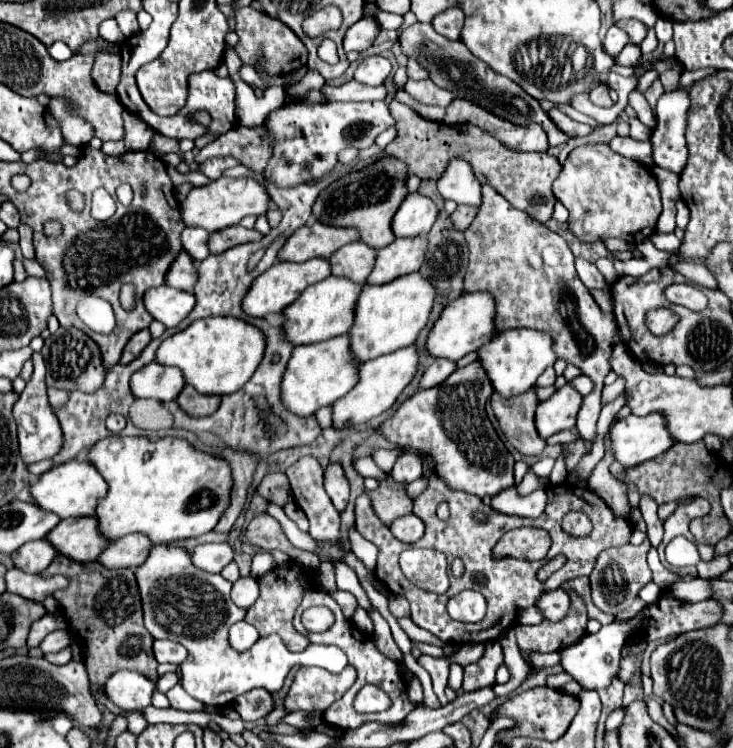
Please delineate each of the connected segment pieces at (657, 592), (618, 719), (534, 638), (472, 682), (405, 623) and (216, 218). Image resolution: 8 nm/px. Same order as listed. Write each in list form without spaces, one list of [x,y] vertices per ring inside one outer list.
[[[649,582],[649,584],[643,586],[641,592],[639,592],[639,598],[641,598],[645,604],[653,604],[653,602],[657,602],[659,596],[661,596],[661,588],[659,588],[655,582]]]
[[[620,707],[619,709],[615,709],[607,718],[605,722],[605,732],[612,731],[617,729],[624,718],[624,708]]]
[[[568,592],[571,598],[571,610],[561,622],[543,620],[537,626],[515,626],[517,644],[527,656],[529,652],[557,652],[559,648],[567,648],[583,638],[587,624],[587,610],[582,598],[575,592]]]
[[[489,642],[487,650],[481,660],[475,664],[465,666],[465,676],[463,676],[463,690],[465,692],[475,692],[487,686],[495,684],[495,672],[503,664],[503,652],[497,642]]]
[[[400,618],[397,619],[400,627],[405,631],[408,637],[413,642],[424,642],[429,643],[431,645],[441,647],[445,646],[445,642],[442,642],[436,636],[431,634],[429,631],[418,627],[411,618]]]
[[[221,176],[221,178],[217,178],[217,182],[213,180],[211,184],[193,188],[187,194],[187,198],[181,202],[181,222],[185,226],[203,228],[211,234],[211,232],[219,232],[223,228],[239,224],[245,216],[265,214],[269,210],[269,202],[271,202],[271,198],[259,182],[255,182],[251,178]]]

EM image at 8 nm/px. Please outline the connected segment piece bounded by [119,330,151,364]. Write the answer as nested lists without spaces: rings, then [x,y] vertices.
[[[143,330],[143,332],[137,332],[131,340],[129,340],[129,344],[125,346],[125,352],[123,352],[123,356],[121,356],[121,364],[129,364],[131,360],[135,360],[141,352],[143,352],[143,348],[147,346],[151,342],[151,336],[149,336],[149,330]]]

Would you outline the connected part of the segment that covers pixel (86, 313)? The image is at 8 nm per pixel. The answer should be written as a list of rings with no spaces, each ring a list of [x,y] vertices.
[[[87,296],[77,306],[79,318],[99,334],[107,334],[113,330],[113,308],[107,300],[101,300],[97,296]]]

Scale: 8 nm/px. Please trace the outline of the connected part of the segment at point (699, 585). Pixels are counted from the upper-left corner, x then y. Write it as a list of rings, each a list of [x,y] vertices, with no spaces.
[[[699,577],[691,582],[679,582],[677,587],[670,587],[669,592],[679,600],[692,603],[707,600],[713,593],[710,582]]]

